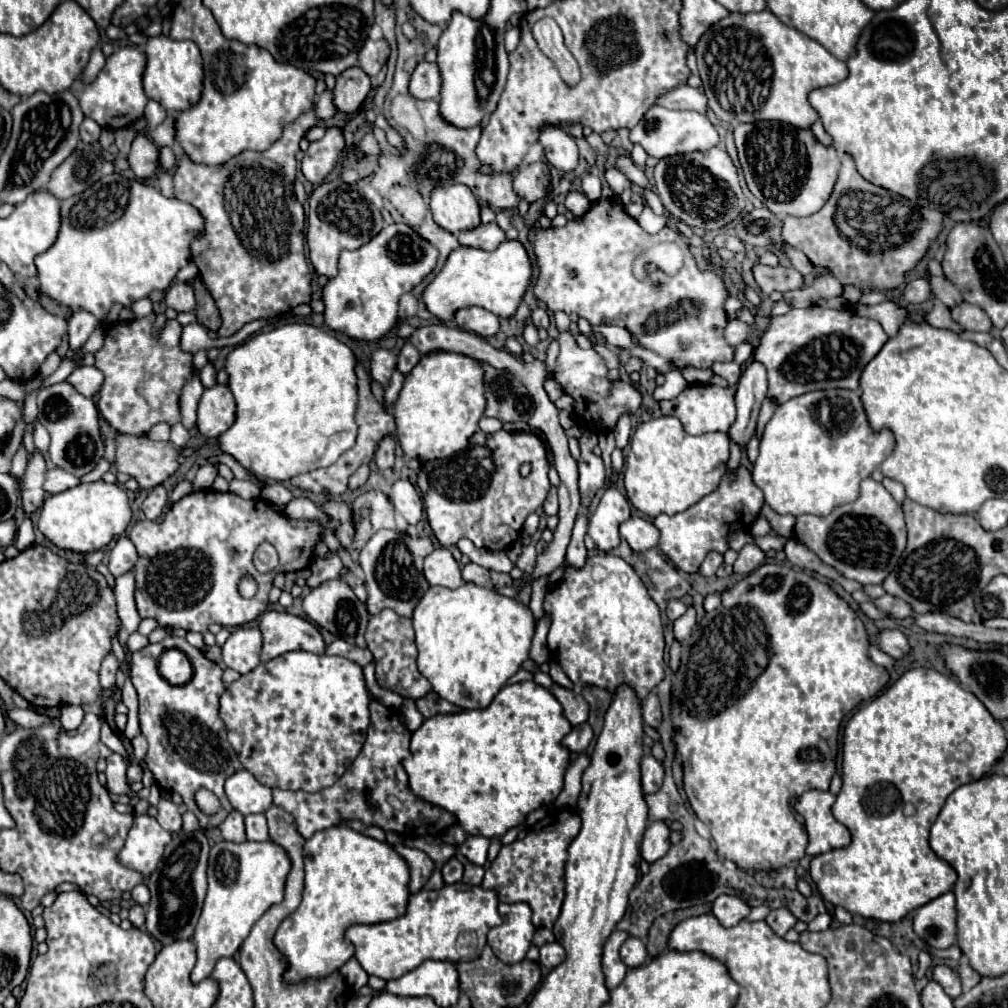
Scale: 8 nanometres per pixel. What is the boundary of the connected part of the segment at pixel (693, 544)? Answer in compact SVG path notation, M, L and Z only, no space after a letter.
M741 466L733 476L725 474L719 488L705 498L701 498L695 506L687 508L681 514L667 516L659 514L653 524L659 528L659 548L663 554L673 560L677 568L683 572L697 572L703 558L711 552L725 552L727 550L727 536L733 532L749 532L755 518L761 514L763 508L763 492L753 484L751 474L745 466Z

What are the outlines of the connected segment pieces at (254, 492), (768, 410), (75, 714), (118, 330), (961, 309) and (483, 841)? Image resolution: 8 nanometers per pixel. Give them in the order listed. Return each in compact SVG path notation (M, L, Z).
M233 480L231 484L231 492L243 496L243 498L257 498L261 494L261 488L257 488L253 482L241 482L241 480Z
M765 398L765 400L763 400L761 412L759 412L759 422L757 422L757 434L755 434L759 440L761 440L761 434L763 434L765 426L767 426L767 422L769 422L769 418L773 416L775 408L777 408L777 404L775 404L773 400L769 400L769 398Z
M63 706L61 708L61 724L65 730L73 730L73 728L79 728L83 722L83 708L81 706Z
M155 314L131 322L115 322L107 328L105 344L95 354L95 366L105 374L99 392L101 416L123 434L147 434L151 426L169 422L171 426L181 420L179 396L185 382L193 376L193 354L183 352L179 346L183 326L177 320L167 320L161 338L153 338Z
M961 302L959 306L955 306L951 310L951 314L965 330L977 330L977 332L991 330L991 320L987 318L987 314L983 314L983 310L979 310L979 306L971 306L969 302Z
M467 836L467 840L459 846L459 852L477 866L483 866L487 860L487 850L489 850L491 840L485 836Z

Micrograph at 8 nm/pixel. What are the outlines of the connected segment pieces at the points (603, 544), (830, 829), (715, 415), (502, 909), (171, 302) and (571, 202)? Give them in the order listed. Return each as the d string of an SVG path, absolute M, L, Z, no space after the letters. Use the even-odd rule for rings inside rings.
M605 490L595 514L589 520L589 536L601 552L611 552L619 546L619 526L631 516L627 498L615 490Z
M809 790L799 796L795 810L803 816L807 832L809 832L809 846L807 854L817 856L825 854L835 848L845 848L851 844L849 830L837 822L831 814L831 806L835 796L831 792Z
M691 384L687 386L677 398L663 400L661 412L667 416L675 416L681 420L687 434L707 434L707 432L727 432L729 426L735 422L735 402L729 388L713 386L713 384Z
M523 902L499 904L499 914L503 924L489 930L487 944L499 960L505 964L517 964L525 958L535 932L531 922L531 908Z
M175 282L169 286L165 304L177 312L193 312L195 310L195 294L189 284Z
M569 192L567 198L565 198L565 206L567 210L571 210L575 216L583 216L587 210L589 210L589 200L585 194L581 192Z

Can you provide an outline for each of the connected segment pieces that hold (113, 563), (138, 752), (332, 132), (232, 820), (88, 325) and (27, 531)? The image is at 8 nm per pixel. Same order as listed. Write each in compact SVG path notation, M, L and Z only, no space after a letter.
M121 536L117 544L111 550L111 560L109 560L109 572L113 576L121 576L129 570L133 570L137 562L137 550L135 544L129 540L129 536Z
M137 734L133 740L131 740L131 744L133 744L133 756L135 756L135 760L143 760L145 758L145 754L147 754L147 740L145 740L145 736L143 734Z
M337 126L327 128L321 140L309 144L305 158L301 160L303 176L315 186L321 184L327 178L327 174L333 170L333 166L337 164L343 148L345 148L343 130Z
M237 810L229 812L227 820L219 826L221 834L225 840L229 842L245 842L245 824L243 824L243 814L239 814Z
M75 310L69 318L69 344L77 352L89 338L89 334L99 326L99 320L87 310Z
M25 516L23 524L21 524L21 526L19 526L19 530L17 530L15 546L17 546L19 550L25 550L25 548L29 548L31 544L33 544L33 526L31 526L29 516Z

